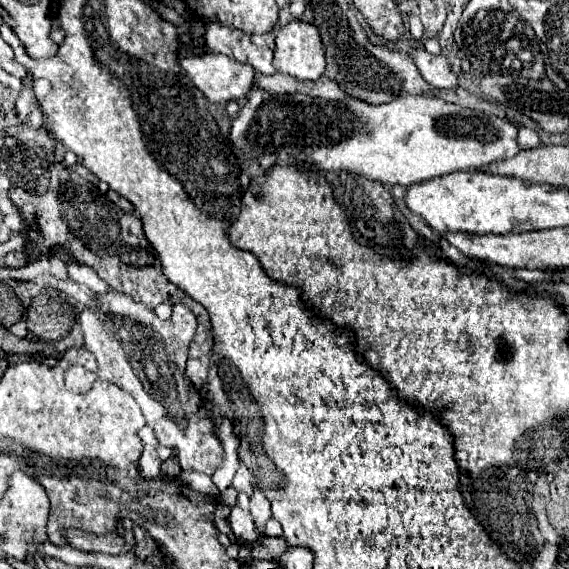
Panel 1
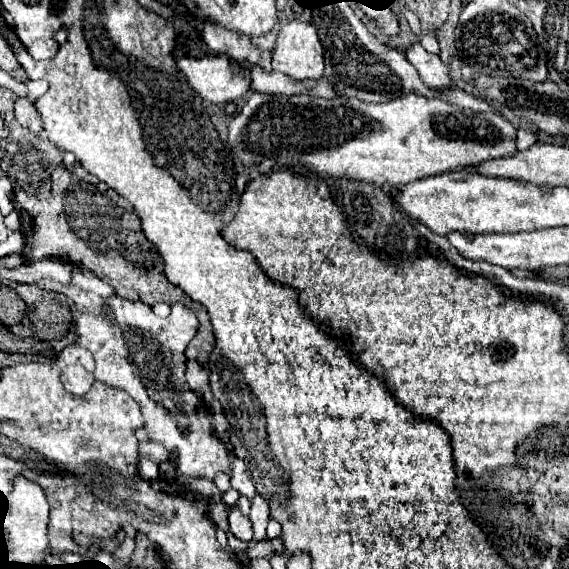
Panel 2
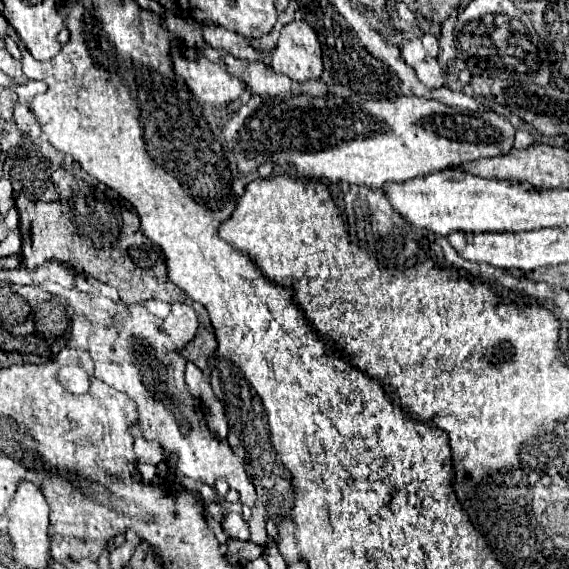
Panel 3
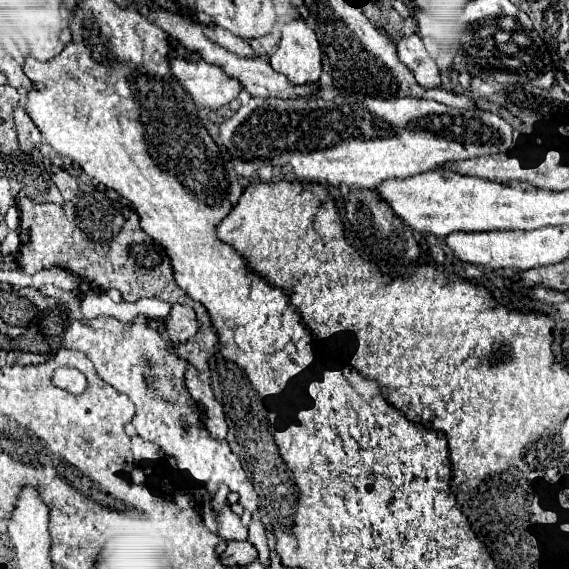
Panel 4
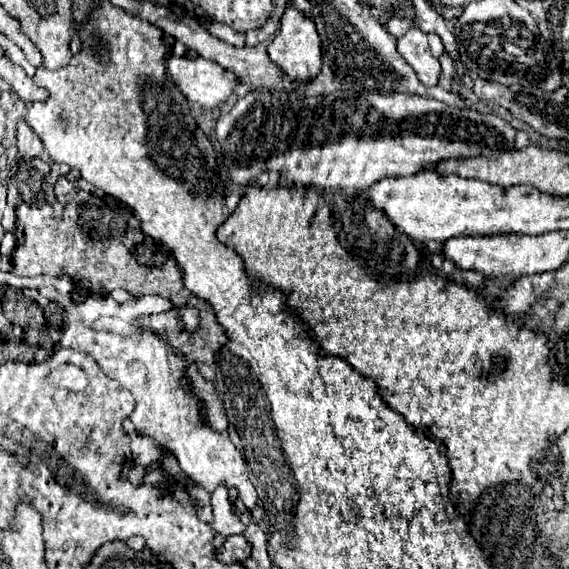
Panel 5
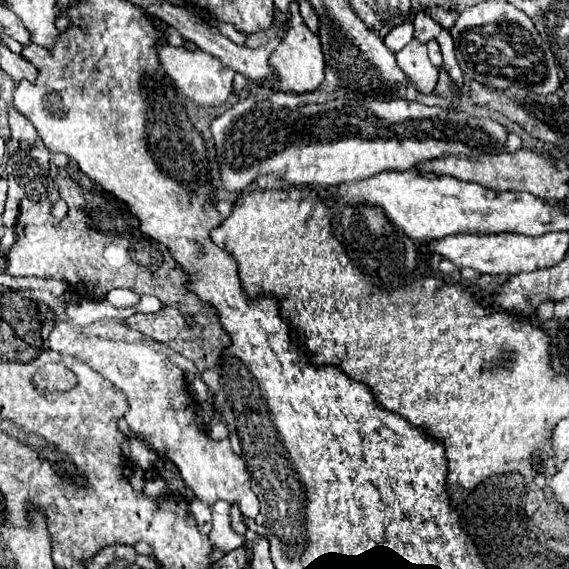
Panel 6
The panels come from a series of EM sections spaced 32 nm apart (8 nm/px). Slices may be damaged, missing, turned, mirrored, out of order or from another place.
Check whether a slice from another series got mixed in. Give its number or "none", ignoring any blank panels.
none

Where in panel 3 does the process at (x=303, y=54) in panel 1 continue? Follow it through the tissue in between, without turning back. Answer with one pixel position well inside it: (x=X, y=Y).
(x=299, y=55)

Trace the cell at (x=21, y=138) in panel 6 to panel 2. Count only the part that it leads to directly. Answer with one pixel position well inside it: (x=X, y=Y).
(x=25, y=109)

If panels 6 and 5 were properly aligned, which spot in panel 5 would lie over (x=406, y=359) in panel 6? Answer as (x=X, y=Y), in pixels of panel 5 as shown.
(x=408, y=357)

